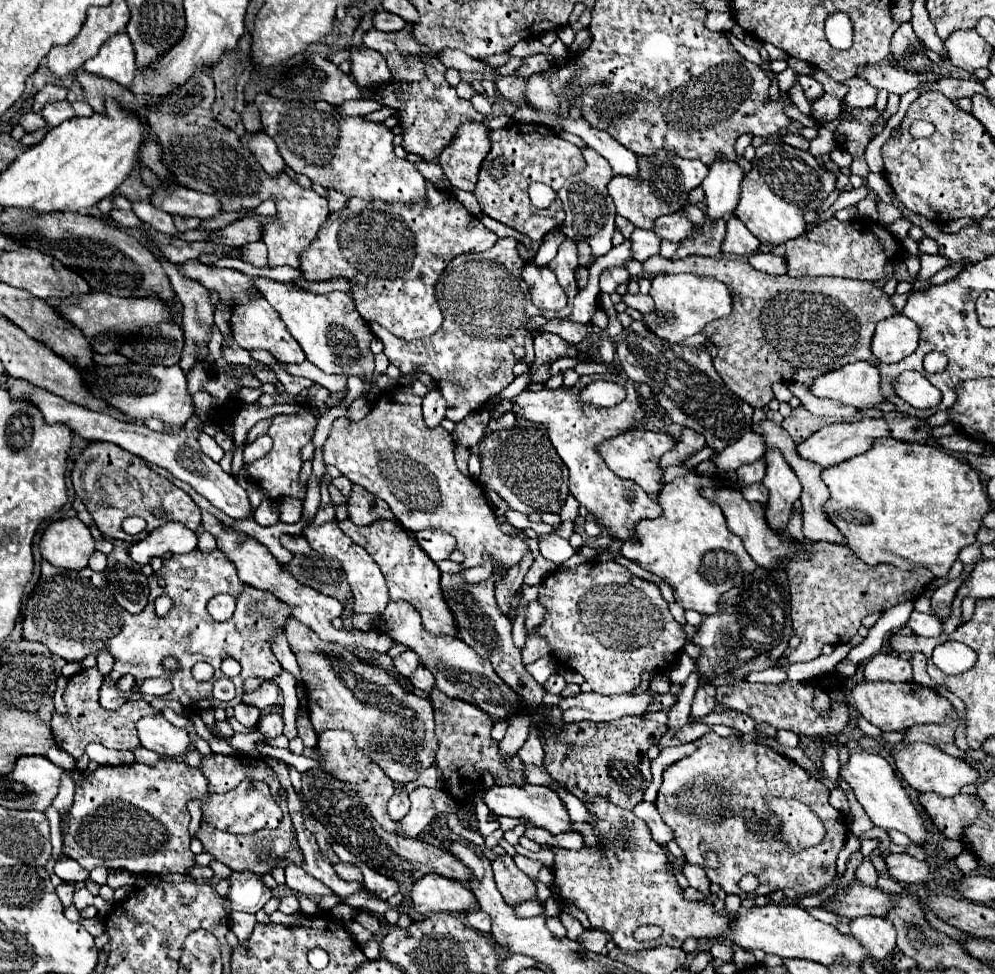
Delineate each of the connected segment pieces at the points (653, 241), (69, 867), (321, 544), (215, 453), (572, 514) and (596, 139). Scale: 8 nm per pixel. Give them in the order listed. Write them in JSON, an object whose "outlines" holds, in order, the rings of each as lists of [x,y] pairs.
{"outlines":[[[[635,229],[631,235],[631,249],[633,249],[633,259],[637,261],[645,261],[647,257],[659,253],[661,247],[661,237],[655,231],[647,231],[647,229]]],[[[68,858],[65,861],[59,861],[59,865],[55,865],[55,875],[61,877],[63,881],[87,881],[89,879],[89,871],[83,869],[77,861]]],[[[335,521],[331,523],[325,523],[323,527],[305,527],[303,529],[307,541],[311,543],[311,547],[317,551],[317,553],[323,553],[323,555],[329,555],[329,557],[335,557],[341,561],[343,565],[343,571],[347,575],[347,583],[351,587],[351,593],[353,593],[353,611],[355,613],[369,613],[369,615],[383,615],[385,607],[387,607],[388,588],[385,578],[379,565],[369,557],[369,553],[359,547],[357,543],[353,543],[337,525]]],[[[199,431],[199,445],[201,445],[201,451],[207,455],[207,457],[211,457],[213,461],[221,461],[223,459],[223,455],[225,455],[225,451],[215,443],[215,439],[213,437],[209,437],[205,431]]],[[[569,495],[567,497],[567,503],[559,511],[559,515],[561,515],[563,521],[567,521],[567,519],[575,519],[577,517],[577,511],[579,511],[579,503],[577,503],[577,499],[573,495]]],[[[561,119],[559,123],[565,131],[579,135],[591,149],[599,151],[611,163],[615,175],[633,177],[639,173],[637,155],[631,153],[629,149],[625,149],[623,145],[619,145],[609,133],[603,133],[603,131],[587,125],[587,121],[581,121],[581,119]]]]}

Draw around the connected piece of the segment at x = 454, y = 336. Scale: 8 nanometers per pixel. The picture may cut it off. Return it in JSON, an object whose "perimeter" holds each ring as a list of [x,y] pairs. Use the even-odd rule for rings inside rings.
{"perimeter":[[[505,237],[499,239],[491,249],[483,253],[467,253],[455,257],[435,285],[435,295],[439,301],[439,309],[443,313],[443,325],[437,333],[417,341],[405,341],[395,337],[379,323],[369,323],[375,337],[379,337],[385,345],[383,353],[389,361],[407,375],[411,369],[427,371],[439,385],[445,401],[447,401],[447,419],[459,423],[473,411],[485,407],[489,397],[503,391],[513,379],[513,367],[517,363],[531,365],[533,363],[533,333],[535,331],[551,331],[563,337],[567,343],[581,343],[587,335],[587,325],[571,321],[573,311],[573,297],[579,291],[575,281],[575,271],[579,267],[577,261],[577,243],[565,239],[559,245],[557,257],[549,263],[549,269],[555,269],[559,285],[563,285],[565,293],[569,295],[569,305],[561,311],[547,311],[541,313],[531,303],[531,293],[521,277],[525,261],[519,255],[517,239]],[[537,315],[547,319],[545,325],[537,329],[529,329],[529,321]],[[515,347],[525,349],[525,357],[517,359],[513,355]]]}

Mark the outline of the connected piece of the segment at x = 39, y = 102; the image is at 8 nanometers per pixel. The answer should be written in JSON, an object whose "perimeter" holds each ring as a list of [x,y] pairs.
{"perimeter":[[[47,85],[47,87],[43,87],[43,89],[35,95],[33,111],[35,111],[35,113],[41,113],[47,103],[51,103],[51,101],[63,101],[65,97],[67,97],[67,89],[65,89],[65,87]]]}

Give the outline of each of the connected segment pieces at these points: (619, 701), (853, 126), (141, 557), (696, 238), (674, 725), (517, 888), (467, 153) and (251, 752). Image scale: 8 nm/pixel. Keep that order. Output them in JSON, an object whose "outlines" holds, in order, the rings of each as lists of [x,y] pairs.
{"outlines":[[[[579,693],[567,697],[559,703],[563,709],[563,721],[615,721],[627,715],[645,715],[655,703],[655,695],[599,695],[599,693]]],[[[843,105],[843,111],[847,113],[853,113],[855,119],[843,119],[837,127],[837,133],[843,133],[847,143],[845,143],[845,149],[853,155],[853,165],[851,165],[851,171],[859,177],[867,177],[867,163],[865,163],[865,145],[873,139],[873,133],[871,133],[871,125],[873,121],[877,121],[881,117],[881,113],[875,111],[875,107],[871,109],[847,109]]],[[[167,523],[167,527],[155,529],[149,537],[129,547],[129,557],[139,565],[149,565],[153,557],[171,553],[189,553],[197,547],[197,535],[179,523]]],[[[707,221],[705,225],[695,225],[695,231],[681,243],[675,257],[685,255],[705,255],[705,257],[719,257],[721,255],[721,243],[725,239],[727,227],[725,221]]],[[[695,671],[689,675],[689,679],[685,681],[685,685],[681,687],[681,693],[679,693],[679,699],[675,703],[675,707],[669,709],[667,717],[669,717],[669,723],[667,727],[673,729],[673,731],[679,731],[681,727],[685,727],[689,723],[689,709],[691,709],[691,701],[695,697],[695,691],[699,687],[699,677],[695,677]]],[[[509,855],[497,857],[491,865],[493,865],[497,889],[507,905],[517,907],[525,901],[539,901],[535,883],[521,869],[517,869],[517,865]]],[[[483,123],[461,125],[457,139],[439,155],[439,165],[449,183],[463,191],[475,191],[479,167],[489,147],[489,133]]],[[[257,730],[251,733],[235,733],[228,741],[228,744],[235,749],[243,750],[246,755],[262,758],[263,755],[256,749],[256,741],[258,741],[258,737],[263,737],[263,735]]]]}

